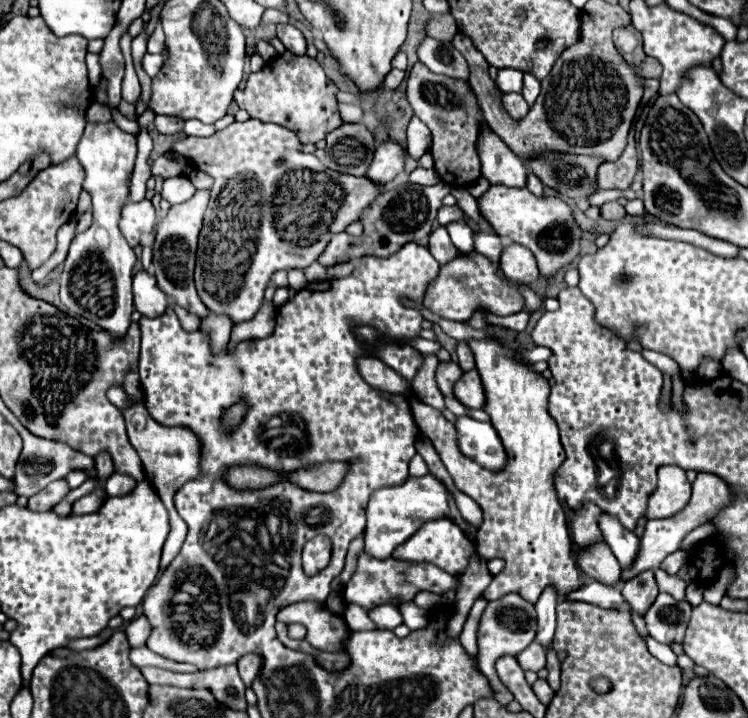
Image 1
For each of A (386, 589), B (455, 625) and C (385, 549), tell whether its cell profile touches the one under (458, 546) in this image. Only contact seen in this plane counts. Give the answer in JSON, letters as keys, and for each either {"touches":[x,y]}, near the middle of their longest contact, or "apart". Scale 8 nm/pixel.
{"A":{"touches":[426,562]},"B":{"touches":[466,565]},"C":{"touches":[416,530]}}

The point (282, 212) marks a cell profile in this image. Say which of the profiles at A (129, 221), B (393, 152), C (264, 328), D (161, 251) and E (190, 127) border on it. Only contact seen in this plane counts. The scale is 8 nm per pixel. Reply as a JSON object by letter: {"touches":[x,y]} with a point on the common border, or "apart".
{"A":"apart","B":{"touches":[373,181]},"C":{"touches":[251,317]},"D":{"touches":[195,255]},"E":{"touches":[200,136]}}

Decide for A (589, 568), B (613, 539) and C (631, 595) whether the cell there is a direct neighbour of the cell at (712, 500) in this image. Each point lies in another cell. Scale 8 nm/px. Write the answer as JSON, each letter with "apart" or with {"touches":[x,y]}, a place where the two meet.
{"A":{"touches":[619,576]},"B":{"touches":[636,557]},"C":{"touches":[638,574]}}

